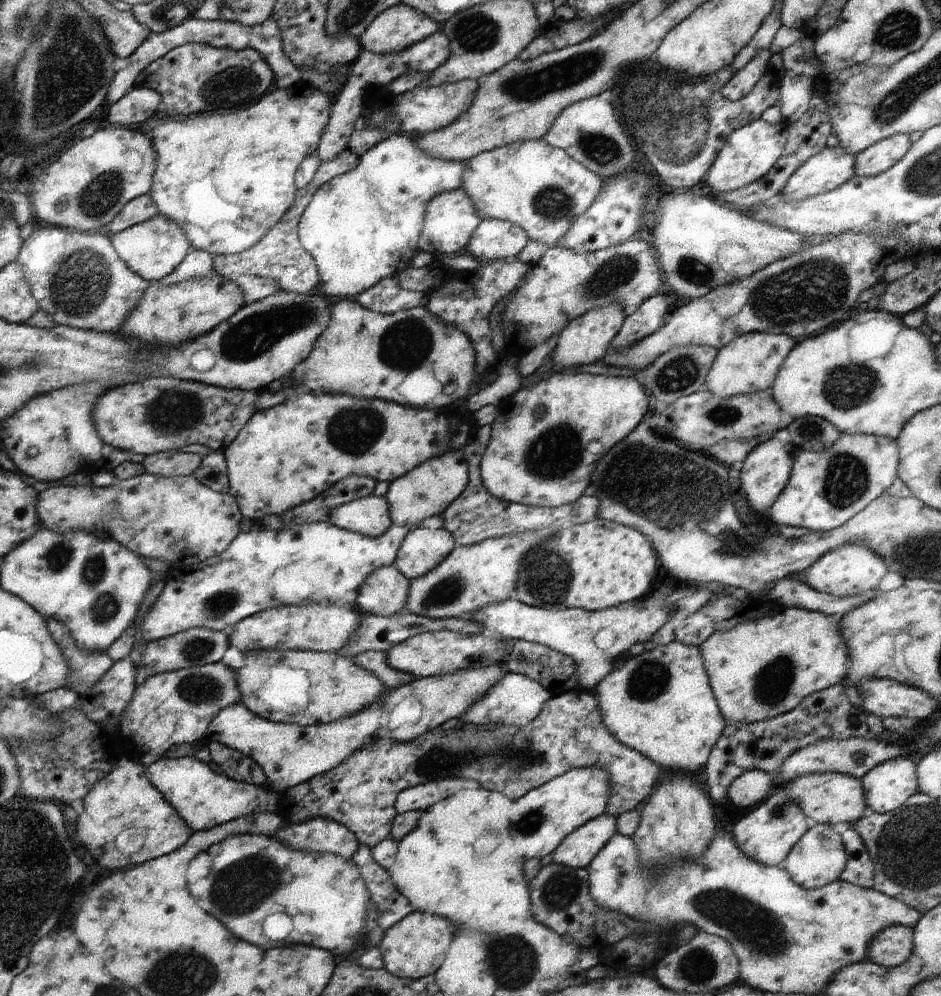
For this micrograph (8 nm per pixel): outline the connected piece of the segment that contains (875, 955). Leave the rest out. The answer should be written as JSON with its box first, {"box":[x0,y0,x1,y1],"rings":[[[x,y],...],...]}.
{"box":[867,926,913,968],"rings":[[[890,926],[882,930],[870,942],[867,958],[877,965],[894,968],[904,964],[912,954],[913,929]]]}

